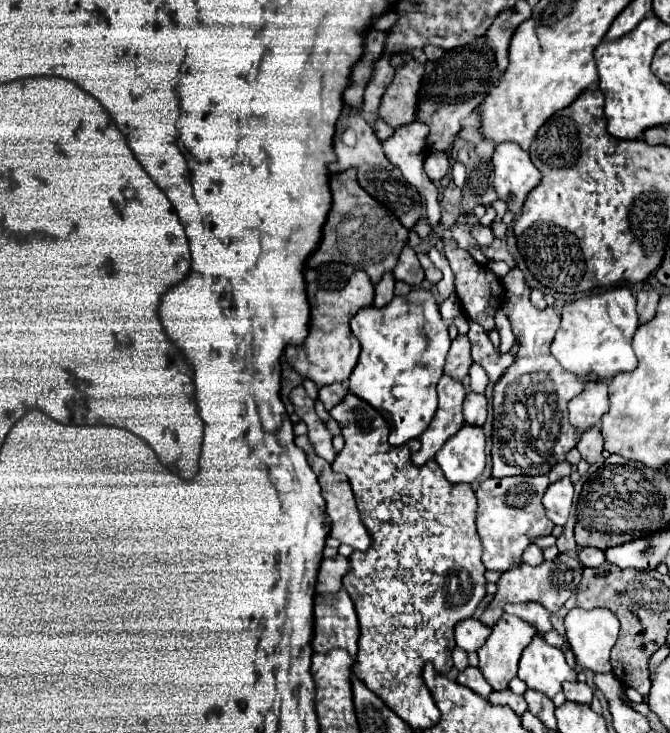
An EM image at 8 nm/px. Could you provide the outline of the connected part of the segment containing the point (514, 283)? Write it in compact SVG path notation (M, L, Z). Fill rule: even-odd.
M508 274L508 276L504 278L504 282L506 282L508 292L512 292L512 294L516 294L516 296L522 296L522 294L524 294L526 282L524 282L524 276L522 276L522 274Z

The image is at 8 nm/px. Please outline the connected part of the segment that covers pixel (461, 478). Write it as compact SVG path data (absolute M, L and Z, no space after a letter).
M462 426L436 454L436 462L442 468L448 482L474 482L484 470L484 432L478 426Z

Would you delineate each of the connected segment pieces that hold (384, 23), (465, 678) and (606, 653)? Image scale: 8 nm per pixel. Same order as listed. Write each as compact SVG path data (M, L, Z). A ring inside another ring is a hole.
M384 12L380 18L374 18L372 20L372 26L374 28L378 28L378 30L382 30L382 32L386 32L386 30L390 30L394 24L396 24L398 20L398 15L396 12Z
M468 666L466 670L462 670L458 674L458 682L462 686L468 686L472 688L476 694L480 694L482 698L488 698L488 694L492 692L492 686L486 682L486 678L482 676L480 668L474 668L474 666Z
M572 608L564 618L564 626L566 626L568 644L576 656L578 666L588 668L592 672L610 672L610 668L612 668L610 650L618 638L618 630L620 630L620 622L614 612L608 608L592 608L592 610Z

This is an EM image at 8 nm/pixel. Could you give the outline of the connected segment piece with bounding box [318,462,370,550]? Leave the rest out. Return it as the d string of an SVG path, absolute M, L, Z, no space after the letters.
M324 462L318 470L318 480L322 486L322 496L326 500L326 514L332 520L330 536L338 538L342 544L352 546L354 550L366 550L370 546L370 536L360 520L346 476L334 474L330 470L330 464Z

